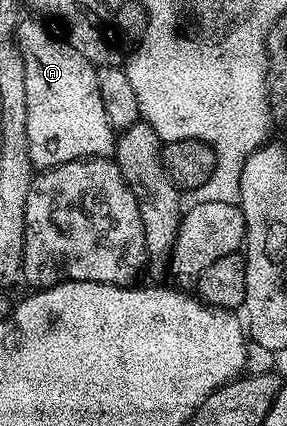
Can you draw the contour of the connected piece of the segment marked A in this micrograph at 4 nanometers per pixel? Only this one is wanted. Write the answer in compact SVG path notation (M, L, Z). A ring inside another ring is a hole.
M29 17L19 21L18 47L24 56L28 152L32 156L32 164L36 168L49 168L65 162L79 162L82 158L110 158L114 152L116 131L108 124L108 116L104 116L100 84L96 84L96 67L84 60L84 56L80 56L80 52L76 52L76 48L72 48L69 42L61 37L53 38L46 31L45 21Z

